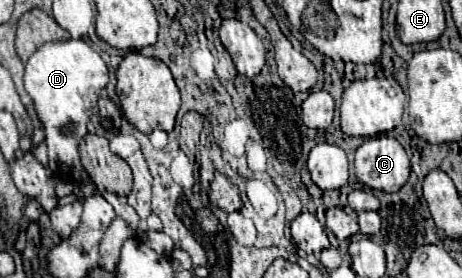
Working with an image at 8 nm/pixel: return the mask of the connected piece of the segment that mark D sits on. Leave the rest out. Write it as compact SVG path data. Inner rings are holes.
M83 39L51 41L41 45L29 57L25 63L23 81L45 129L45 141L33 151L33 155L53 173L55 179L65 179L71 183L87 181L89 175L79 161L77 145L87 133L87 123L93 107L97 105L99 93L109 81L105 61Z

